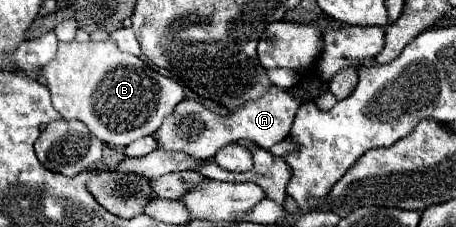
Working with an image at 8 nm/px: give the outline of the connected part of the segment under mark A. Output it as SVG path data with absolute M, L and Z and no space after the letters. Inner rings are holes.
M277 85L269 87L269 91L261 99L253 99L253 101L229 111L227 115L219 115L219 113L207 109L205 105L201 105L199 101L187 99L175 107L173 115L169 115L163 121L163 125L159 127L159 131L153 137L159 141L161 149L185 151L193 157L207 159L207 161L213 159L213 155L223 145L229 145L235 141L253 141L263 149L269 149L275 143L289 137L293 119L297 115L297 109L301 107L301 103L303 101L297 99L291 93L291 89L277 87ZM185 117L187 117L187 121L185 121Z

